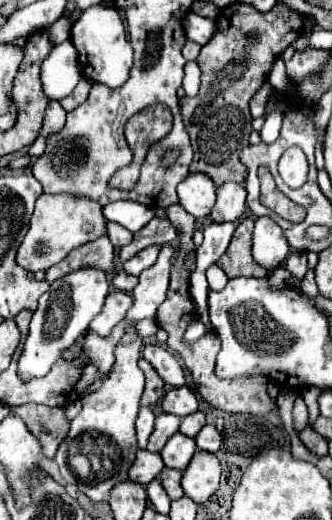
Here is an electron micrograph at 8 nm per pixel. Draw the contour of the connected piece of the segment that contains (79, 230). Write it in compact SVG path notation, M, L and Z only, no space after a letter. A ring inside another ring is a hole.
M43 193L37 203L35 211L30 219L29 229L17 251L17 263L21 267L27 267L27 271L47 271L49 267L63 261L75 247L85 245L97 237L103 237L105 231L105 215L101 211L101 205L73 195L46 194ZM63 219L63 221L61 221ZM42 245L42 249L38 249Z

